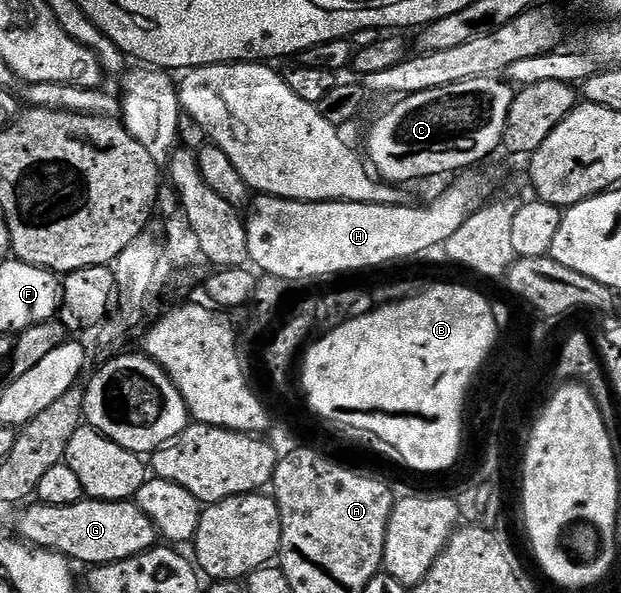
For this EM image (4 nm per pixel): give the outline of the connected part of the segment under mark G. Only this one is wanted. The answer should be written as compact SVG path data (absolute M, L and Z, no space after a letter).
M82 499L79 503L71 503L63 507L29 503L21 510L23 510L22 513L17 517L16 533L20 540L39 549L50 549L53 553L68 557L70 562L78 563L77 561L82 561L85 567L119 563L123 559L131 559L143 551L154 548L159 541L158 531L151 523L151 519L147 519L145 512L138 507L136 500L133 499L128 501Z

